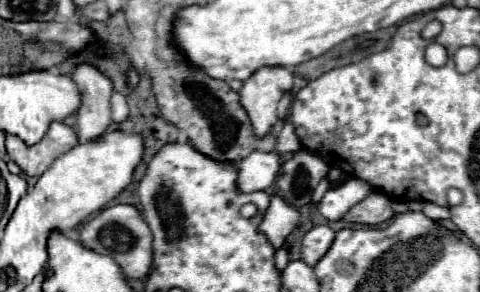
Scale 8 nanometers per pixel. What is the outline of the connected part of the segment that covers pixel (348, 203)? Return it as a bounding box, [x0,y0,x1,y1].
[318,178,372,220]

